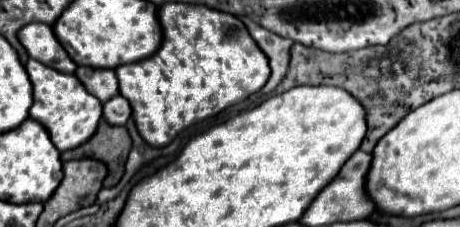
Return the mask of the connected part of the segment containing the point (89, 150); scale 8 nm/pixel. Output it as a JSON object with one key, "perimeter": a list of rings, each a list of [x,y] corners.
{"perimeter":[[[99,121],[99,127],[91,141],[87,141],[83,147],[75,147],[69,151],[71,159],[99,159],[107,165],[109,173],[105,177],[105,187],[117,185],[117,181],[123,175],[127,153],[131,149],[131,137],[125,127],[111,127],[107,121]]]}

